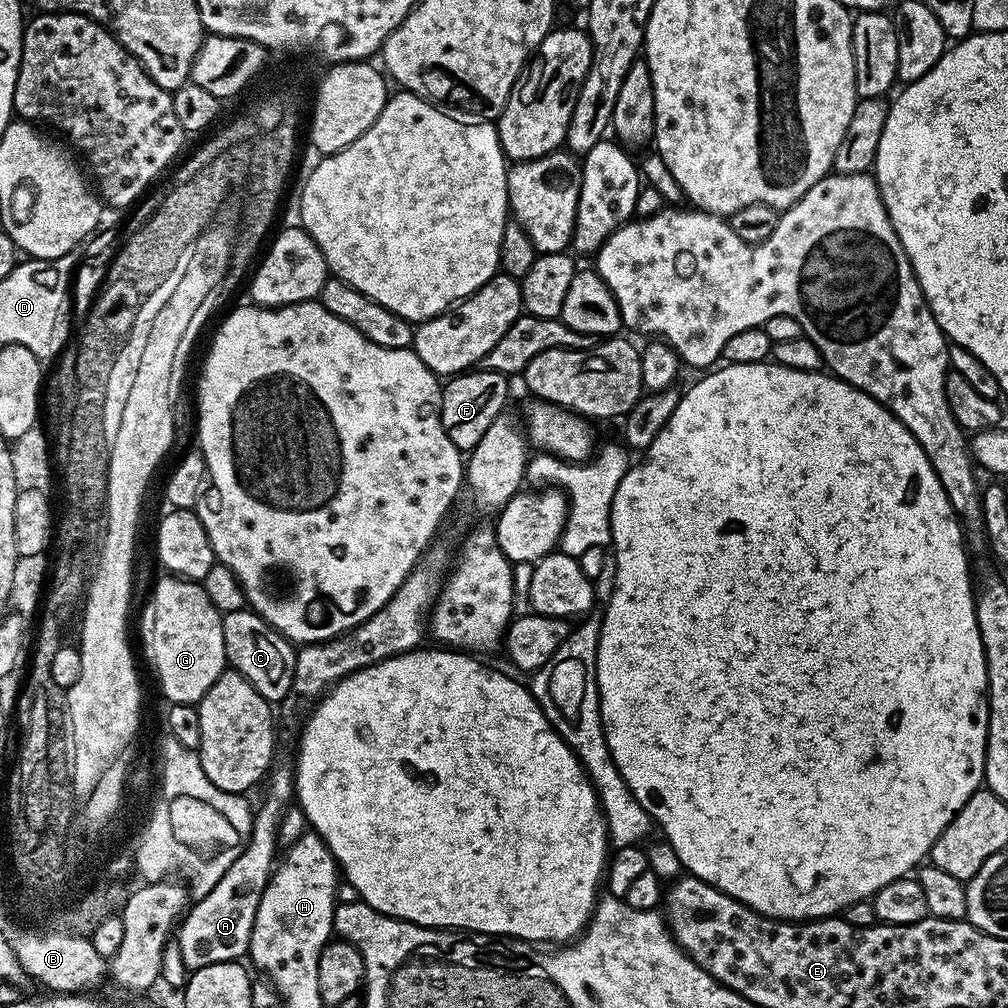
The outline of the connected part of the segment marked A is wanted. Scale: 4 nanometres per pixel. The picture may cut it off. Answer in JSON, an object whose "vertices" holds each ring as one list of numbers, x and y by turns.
{"vertices":[[280,761,267,777,266,792,252,819,251,834,243,851,210,893,199,897,185,913,176,930,176,943,187,971,193,972,216,963,243,959,247,953,258,902,274,870,274,852,278,850,278,827,286,807,295,797,295,769,291,761]]}

